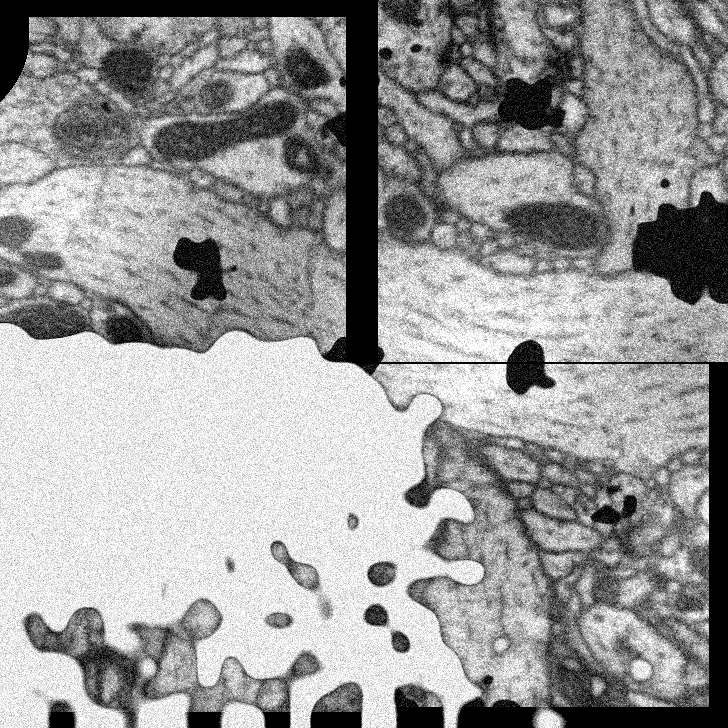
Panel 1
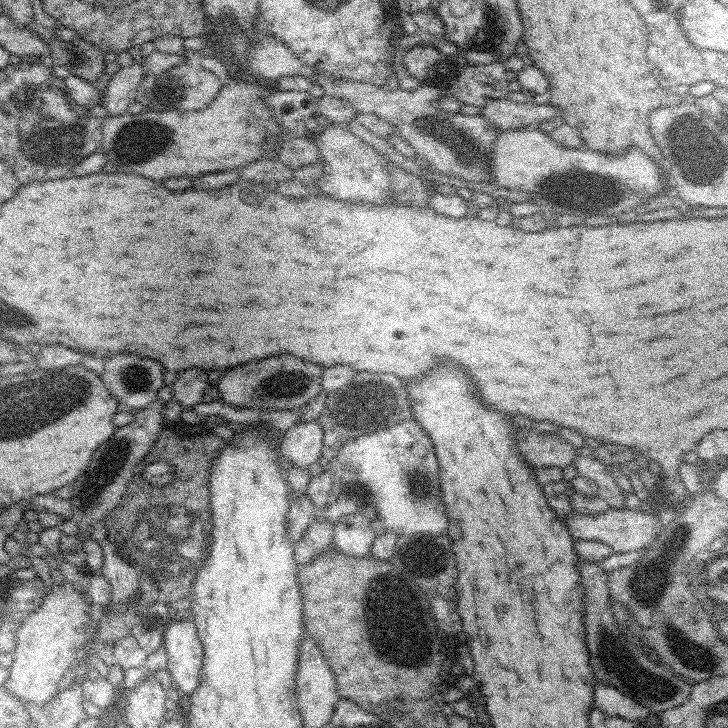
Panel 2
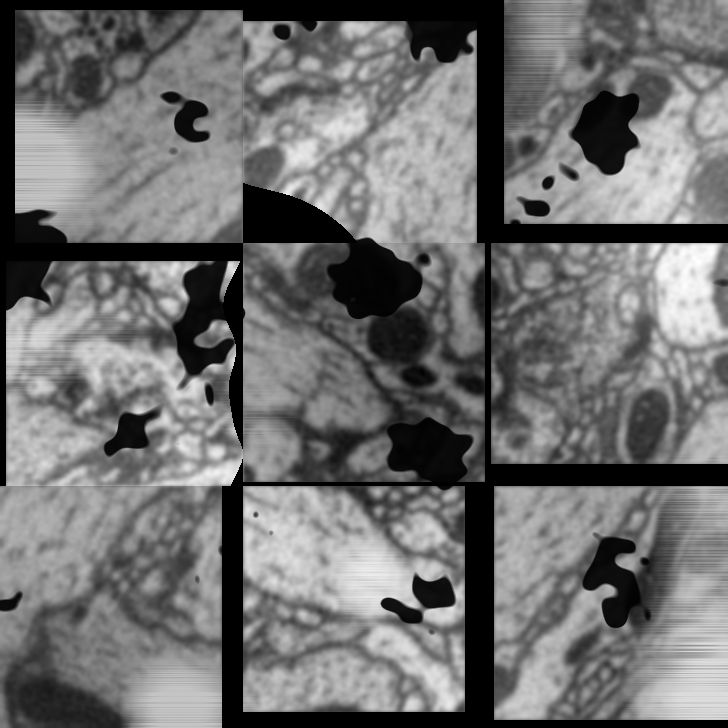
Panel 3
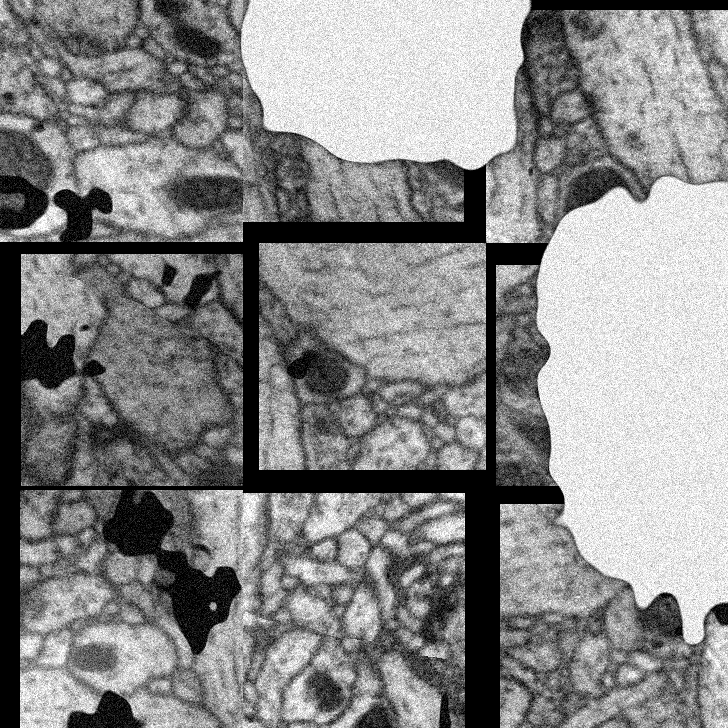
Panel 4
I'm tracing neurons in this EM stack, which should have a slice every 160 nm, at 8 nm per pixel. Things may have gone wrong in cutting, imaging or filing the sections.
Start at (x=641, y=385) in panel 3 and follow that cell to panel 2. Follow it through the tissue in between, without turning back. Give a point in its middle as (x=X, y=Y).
(x=280, y=383)

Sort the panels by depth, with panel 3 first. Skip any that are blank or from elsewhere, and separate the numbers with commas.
3, 1, 2, 4

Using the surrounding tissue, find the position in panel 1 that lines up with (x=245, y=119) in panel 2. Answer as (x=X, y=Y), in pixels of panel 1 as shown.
(x=275, y=132)

